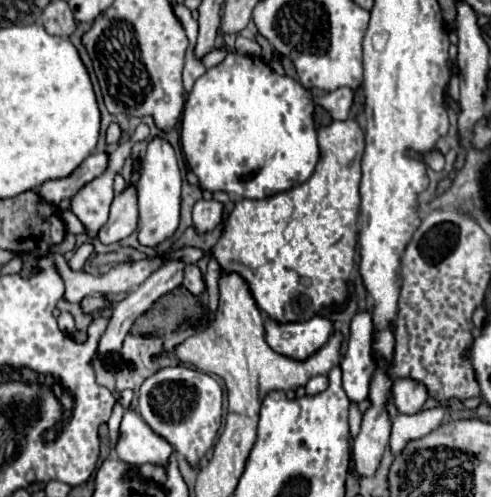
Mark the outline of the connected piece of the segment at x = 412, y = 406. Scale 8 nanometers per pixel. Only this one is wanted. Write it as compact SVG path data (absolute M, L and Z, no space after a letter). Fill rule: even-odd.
M398 378L394 382L392 400L400 414L416 414L422 410L424 402L428 400L428 390L422 382L416 382L412 378Z

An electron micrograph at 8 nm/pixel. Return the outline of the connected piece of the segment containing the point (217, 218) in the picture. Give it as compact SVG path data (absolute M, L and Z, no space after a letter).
M198 200L192 212L194 228L198 234L206 234L214 230L222 222L222 204L216 200Z

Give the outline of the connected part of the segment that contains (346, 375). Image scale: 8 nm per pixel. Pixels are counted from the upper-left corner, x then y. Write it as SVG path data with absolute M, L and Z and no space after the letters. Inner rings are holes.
M370 312L356 314L350 326L348 348L340 362L342 388L352 402L362 402L368 396L370 376L374 374L372 340L374 340L374 324Z

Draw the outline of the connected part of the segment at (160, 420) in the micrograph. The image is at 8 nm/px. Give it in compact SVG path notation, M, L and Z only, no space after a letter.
M182 364L158 370L146 378L138 390L138 406L144 422L162 436L176 454L184 456L192 468L216 440L223 422L222 402L222 389L212 376Z

